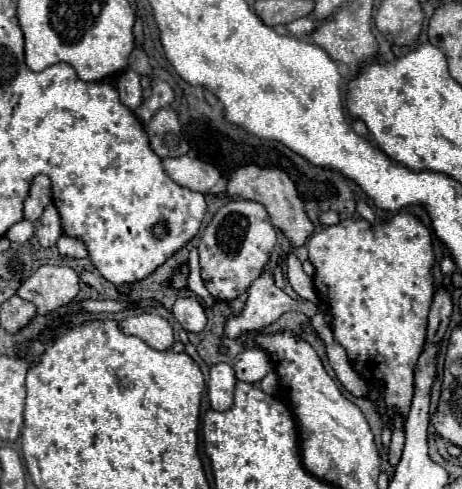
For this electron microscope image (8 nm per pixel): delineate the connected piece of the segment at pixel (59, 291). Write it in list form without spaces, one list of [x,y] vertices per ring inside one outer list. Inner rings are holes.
[[[40,266],[28,280],[20,284],[16,294],[38,306],[38,314],[48,314],[78,294],[76,272],[68,266]]]

